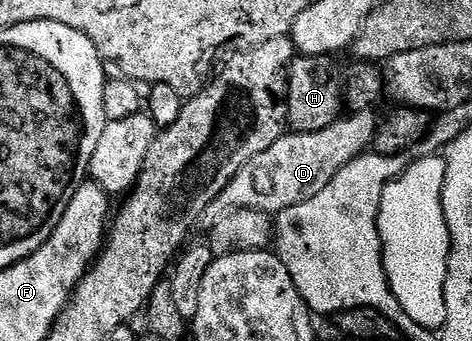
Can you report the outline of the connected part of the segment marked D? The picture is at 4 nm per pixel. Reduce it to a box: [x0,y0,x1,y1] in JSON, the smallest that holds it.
[204,109,379,222]

